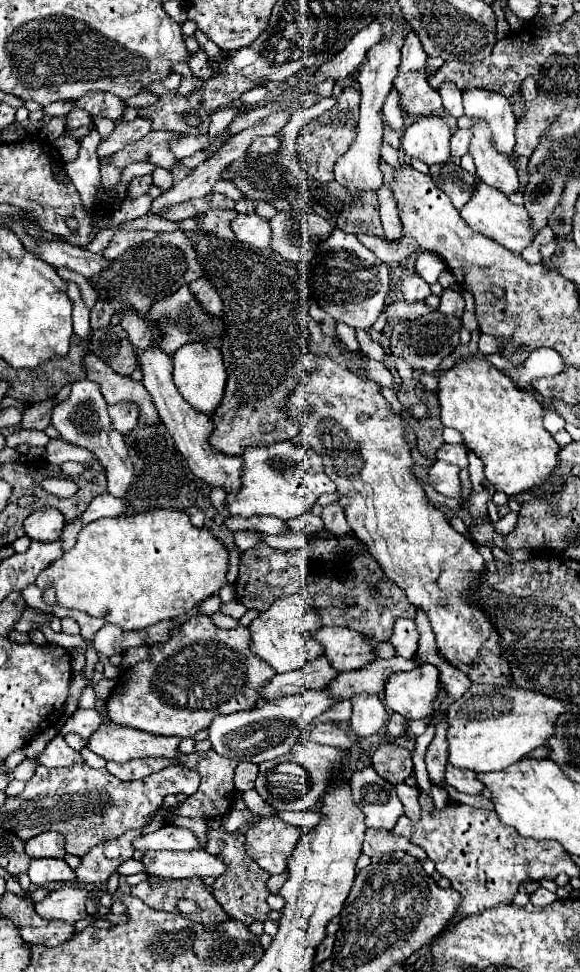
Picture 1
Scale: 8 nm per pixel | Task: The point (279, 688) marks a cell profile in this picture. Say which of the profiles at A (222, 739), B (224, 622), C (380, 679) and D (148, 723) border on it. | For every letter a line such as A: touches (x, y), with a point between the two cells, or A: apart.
A: touches (298, 693)
B: apart
C: touches (333, 680)
D: touches (266, 685)

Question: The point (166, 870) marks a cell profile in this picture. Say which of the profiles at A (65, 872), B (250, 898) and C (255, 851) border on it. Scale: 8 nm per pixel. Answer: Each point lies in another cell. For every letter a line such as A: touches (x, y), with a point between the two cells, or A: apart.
A: apart
B: touches (223, 859)
C: apart

